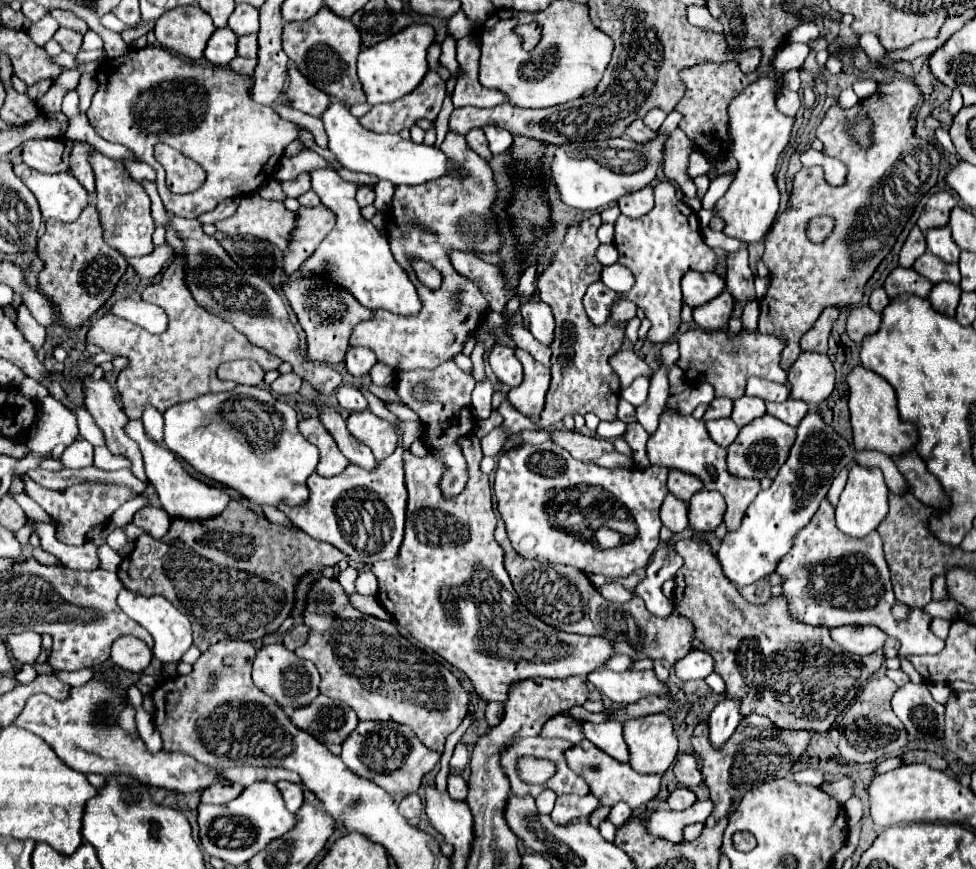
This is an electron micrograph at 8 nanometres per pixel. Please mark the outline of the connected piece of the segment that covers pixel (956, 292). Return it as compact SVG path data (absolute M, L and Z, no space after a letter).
M938 283L932 287L930 291L930 303L936 311L940 311L942 315L948 315L948 317L954 317L954 309L960 301L960 287L958 285L952 285L952 283Z

